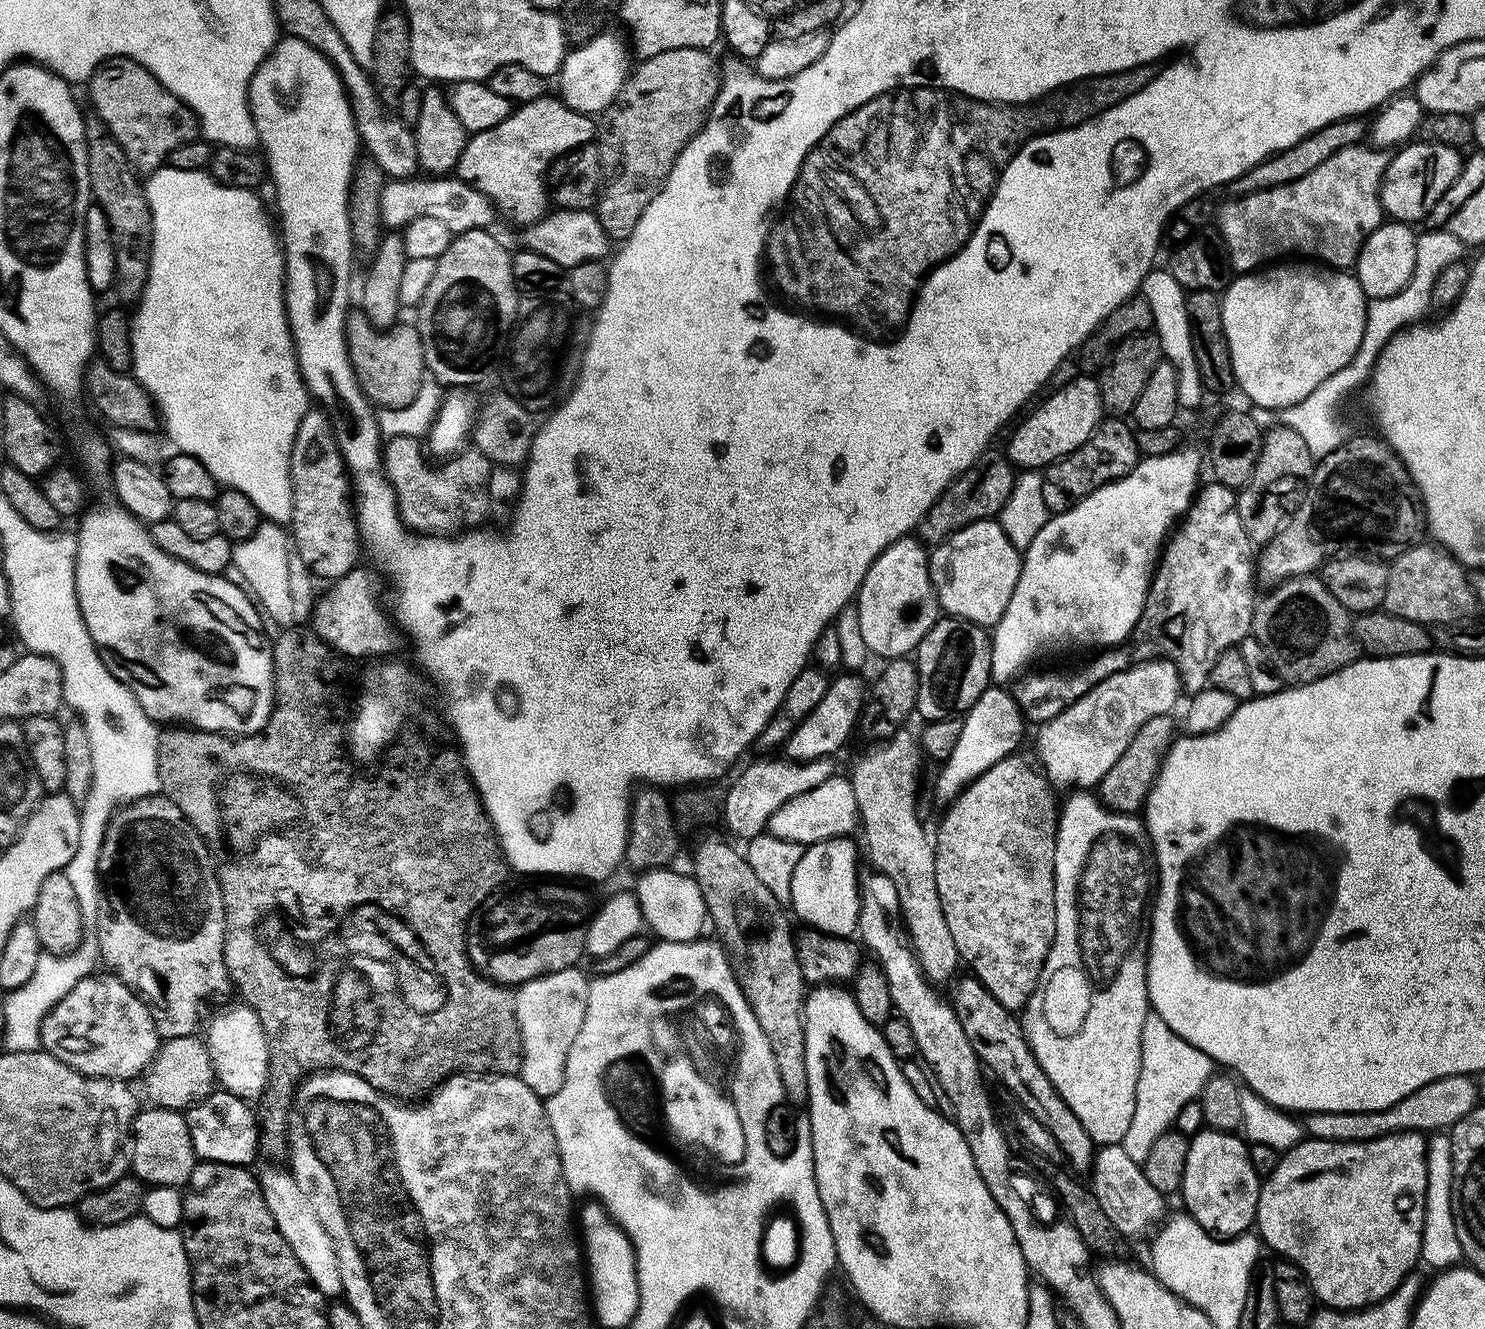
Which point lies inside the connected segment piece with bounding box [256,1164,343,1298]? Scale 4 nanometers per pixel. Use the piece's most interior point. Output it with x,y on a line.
293,1212

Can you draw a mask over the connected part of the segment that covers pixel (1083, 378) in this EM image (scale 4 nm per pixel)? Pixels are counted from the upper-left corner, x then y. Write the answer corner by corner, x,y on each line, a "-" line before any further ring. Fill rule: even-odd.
1080,374
1071,380
1062,390
1045,395
1045,400
1017,426
1008,440
1006,455
1013,465
1020,470
1043,470
1056,460
1069,456
1074,450
1078,450
1090,438
1090,434
1100,425
1105,415
1104,403
1100,397
1100,385
1091,375

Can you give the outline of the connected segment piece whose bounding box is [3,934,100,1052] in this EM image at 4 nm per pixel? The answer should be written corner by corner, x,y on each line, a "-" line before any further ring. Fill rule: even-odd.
94,934
83,935
73,951
55,955
42,952
34,966
33,977
25,986
11,989
4,1002
4,1044
9,1052
35,1052
40,1045
41,1022
46,1013
62,1000
82,980
91,975
99,963
97,938

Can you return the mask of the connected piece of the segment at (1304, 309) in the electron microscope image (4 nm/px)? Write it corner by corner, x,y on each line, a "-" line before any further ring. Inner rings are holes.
1306,263
1310,264
1280,264
1277,268
1268,266
1263,270
1237,275
1220,296
1222,326
1226,334
1226,342
1230,346
1230,362
1234,366
1236,383
1239,391
1244,391
1253,400
1251,403
1257,408
1279,410
1302,402
1302,398
1306,398
1306,394
1318,390
1318,386
1322,386
1322,382
1326,382
1326,378
1330,378
1330,374
1338,374
1338,370
1342,370
1342,366
1346,366
1354,358
1354,354
1358,354
1358,346
1362,342
1362,334
1366,330
1366,314
1370,303
1362,290
1362,286
1356,281
1356,277
1351,271
1333,270
1328,266
1315,268
1315,263

